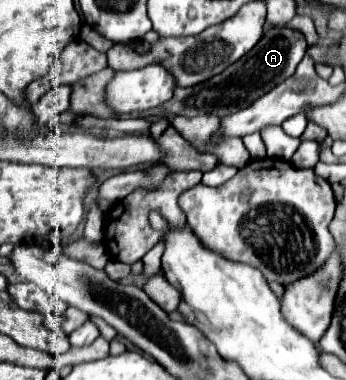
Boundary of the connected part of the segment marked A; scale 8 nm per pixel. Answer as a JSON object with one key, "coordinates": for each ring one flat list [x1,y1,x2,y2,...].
{"coordinates":[[269,28,265,30,263,38,253,46,251,52,247,52,241,60,225,68,221,74,191,88,177,88,175,96,167,104,163,104,163,114,187,116,187,118,203,116,203,114,221,116,221,118,229,116,245,108,247,104,255,102,283,80,287,80,295,72,297,64,303,60,305,52,307,52,307,42,303,40,301,32,295,32,291,28]]}

